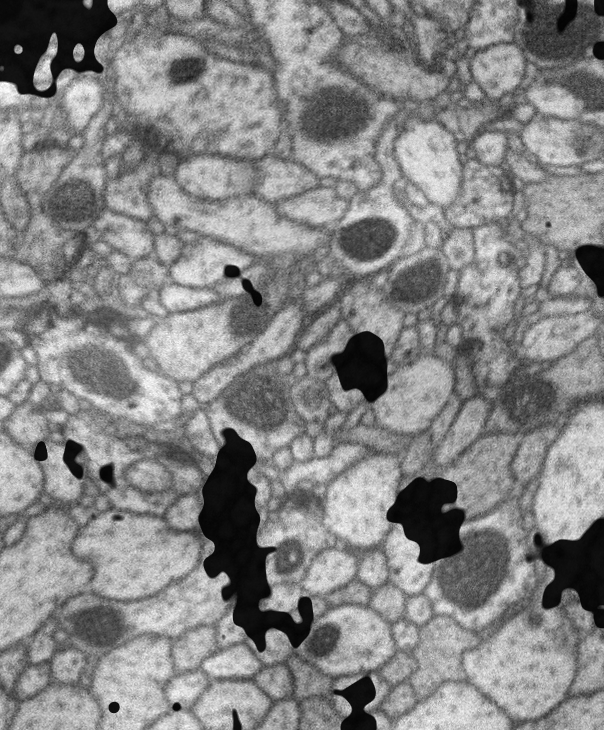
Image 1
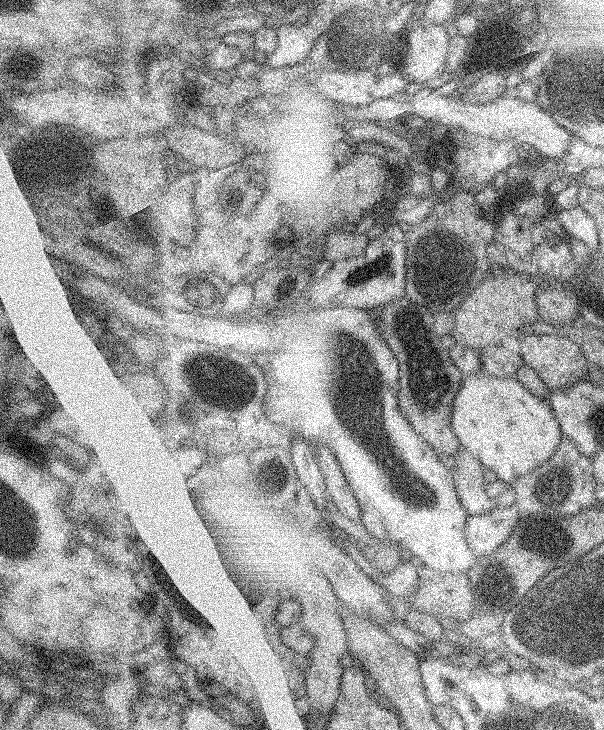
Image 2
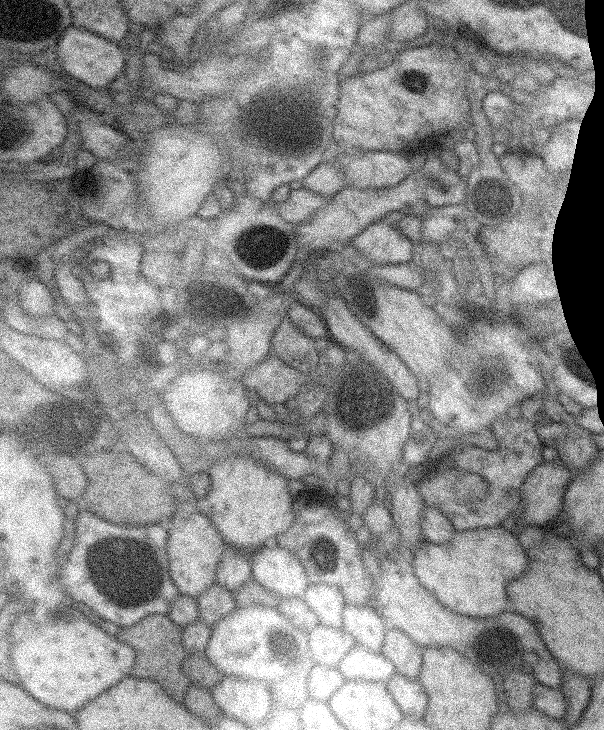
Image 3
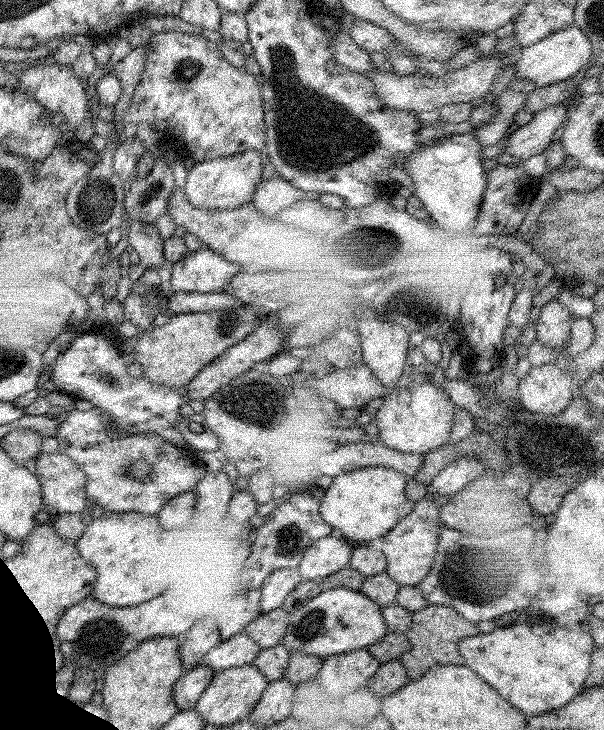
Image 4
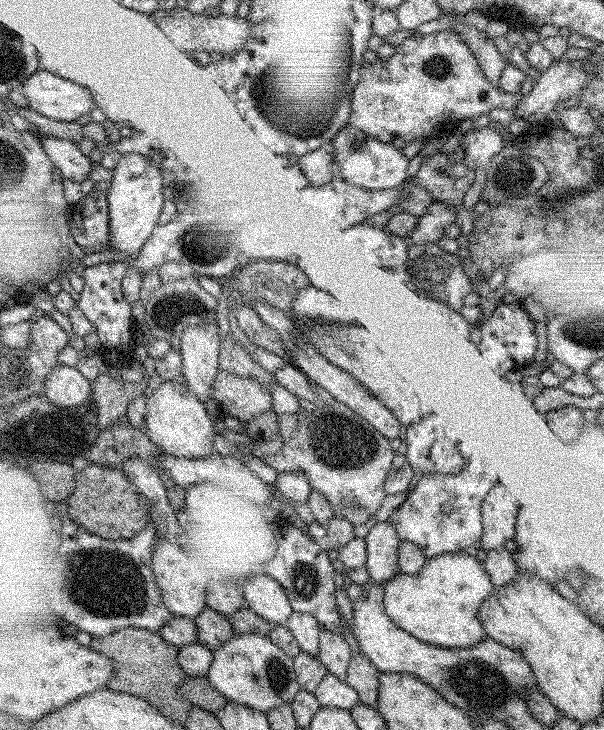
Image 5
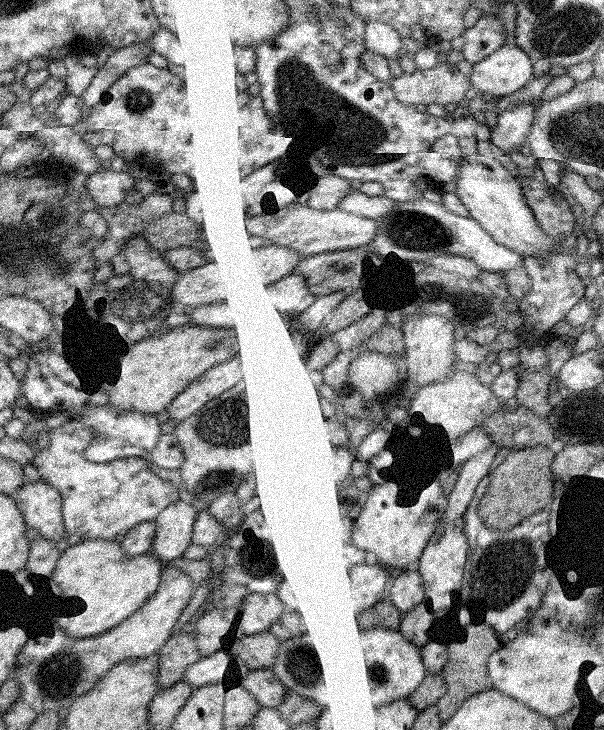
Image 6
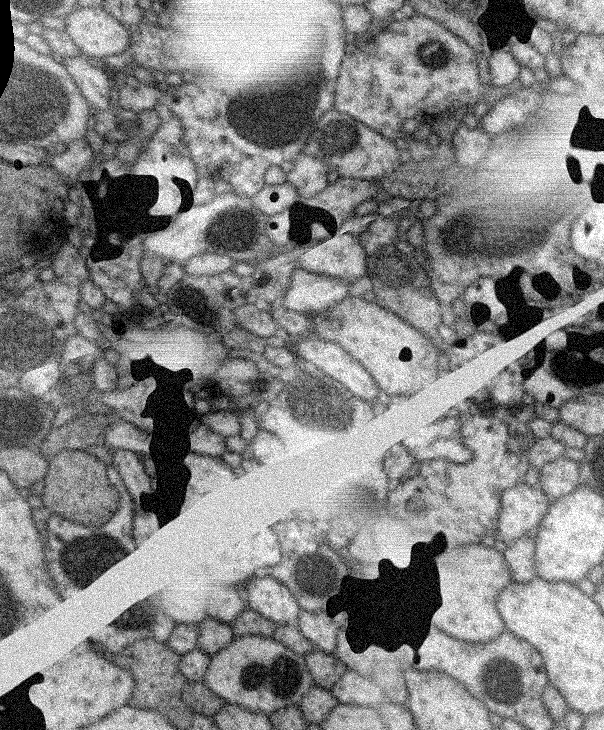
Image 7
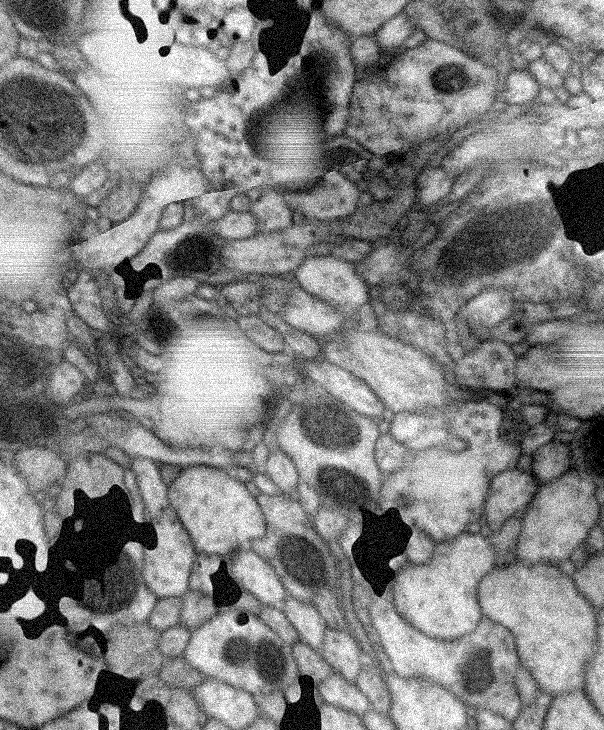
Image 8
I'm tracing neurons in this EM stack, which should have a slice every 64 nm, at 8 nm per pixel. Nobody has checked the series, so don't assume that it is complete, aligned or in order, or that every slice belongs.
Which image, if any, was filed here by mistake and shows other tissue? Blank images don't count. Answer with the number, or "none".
2

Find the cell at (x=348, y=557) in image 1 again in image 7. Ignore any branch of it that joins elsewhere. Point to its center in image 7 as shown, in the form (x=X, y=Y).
(x=266, y=596)

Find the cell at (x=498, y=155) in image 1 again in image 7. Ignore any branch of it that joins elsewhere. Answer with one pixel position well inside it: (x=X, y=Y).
(x=94, y=84)

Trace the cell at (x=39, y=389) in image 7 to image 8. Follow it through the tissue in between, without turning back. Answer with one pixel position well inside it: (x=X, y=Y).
(x=67, y=381)

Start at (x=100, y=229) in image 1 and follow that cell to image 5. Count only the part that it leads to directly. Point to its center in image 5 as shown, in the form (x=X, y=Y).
(x=430, y=226)

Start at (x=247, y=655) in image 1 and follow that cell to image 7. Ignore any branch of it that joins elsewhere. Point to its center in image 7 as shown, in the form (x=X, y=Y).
(x=351, y=689)

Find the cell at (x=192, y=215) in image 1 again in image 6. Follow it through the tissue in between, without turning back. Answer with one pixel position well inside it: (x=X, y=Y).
(x=325, y=231)

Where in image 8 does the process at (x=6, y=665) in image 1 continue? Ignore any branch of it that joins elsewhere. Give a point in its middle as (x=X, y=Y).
(x=530, y=725)

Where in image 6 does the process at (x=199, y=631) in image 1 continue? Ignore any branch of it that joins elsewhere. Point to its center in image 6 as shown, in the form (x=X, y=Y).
(x=176, y=655)

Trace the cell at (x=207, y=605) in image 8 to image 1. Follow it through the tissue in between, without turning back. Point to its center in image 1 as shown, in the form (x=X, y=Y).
(x=388, y=601)

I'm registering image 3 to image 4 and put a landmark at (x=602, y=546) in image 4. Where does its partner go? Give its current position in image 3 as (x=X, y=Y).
(x=5, y=532)

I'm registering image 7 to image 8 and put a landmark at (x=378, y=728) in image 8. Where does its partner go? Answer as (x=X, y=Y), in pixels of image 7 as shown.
(x=394, y=721)

